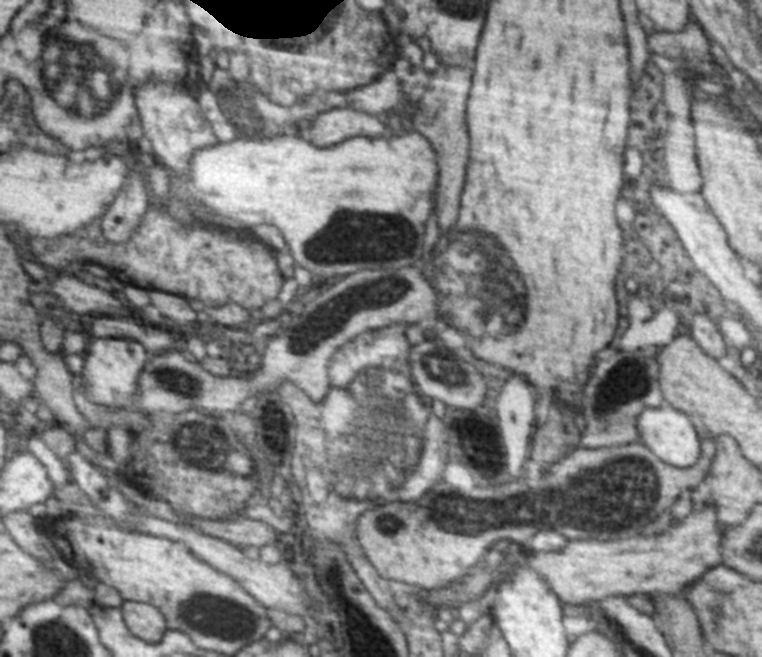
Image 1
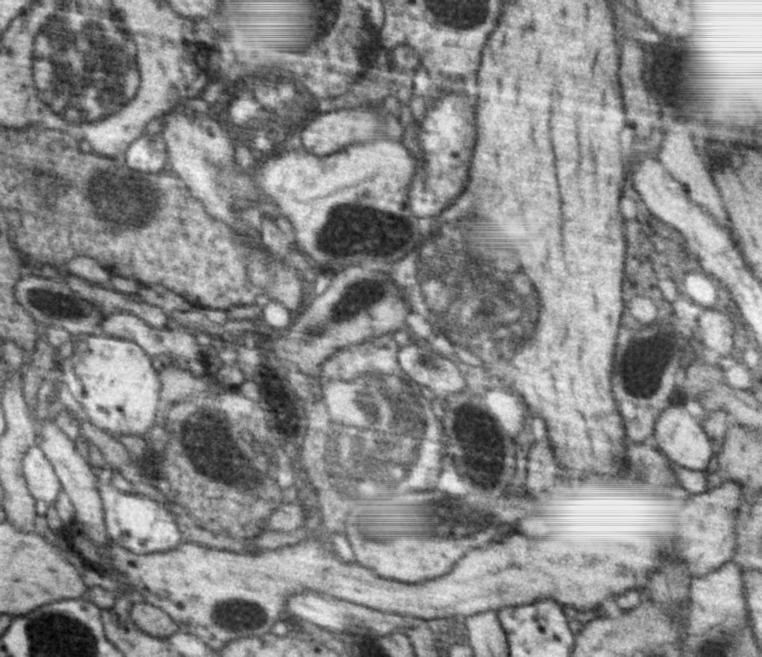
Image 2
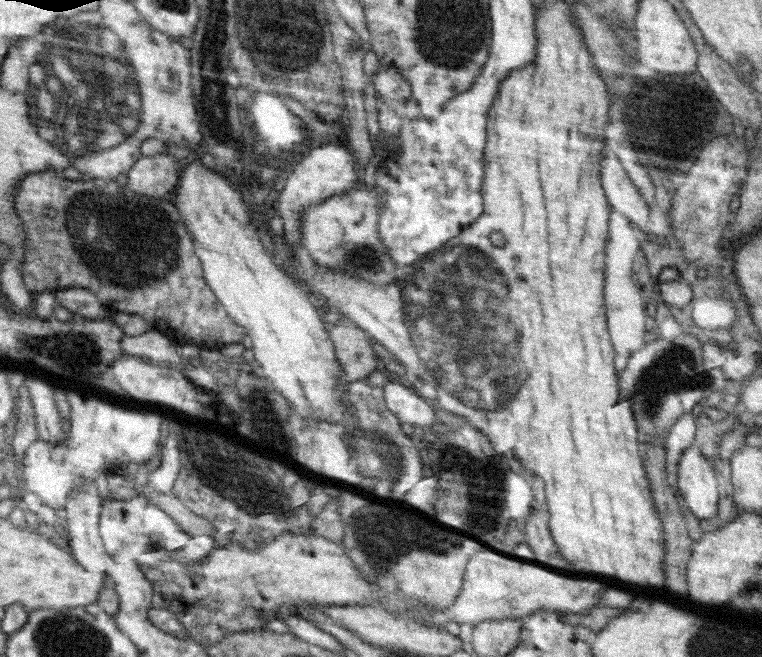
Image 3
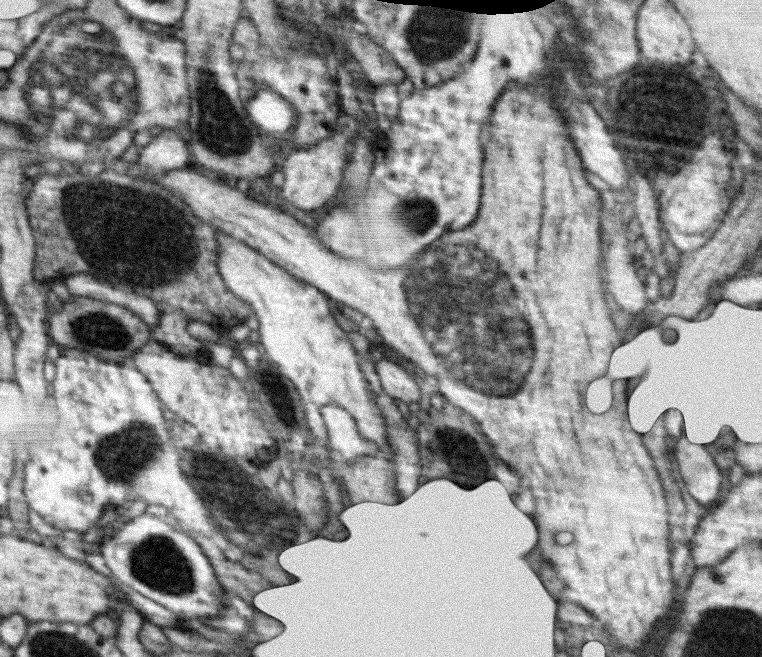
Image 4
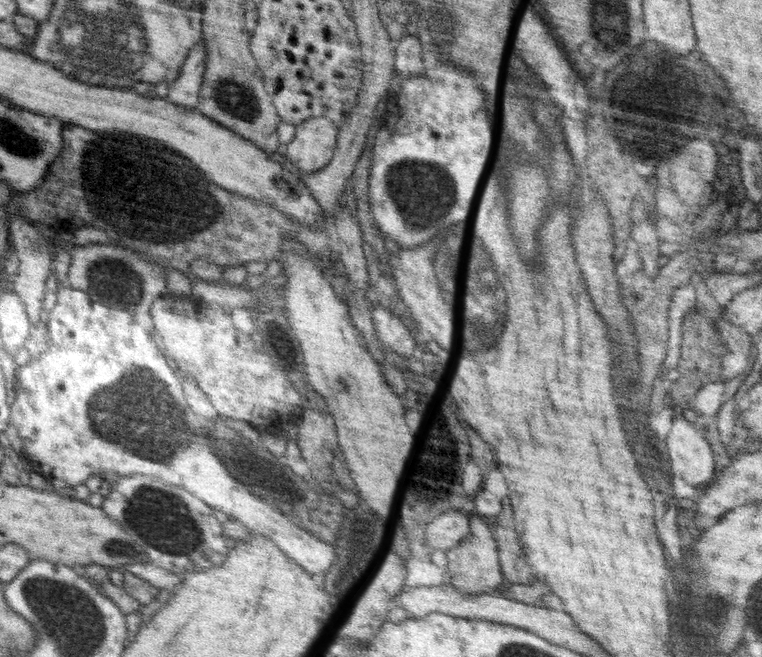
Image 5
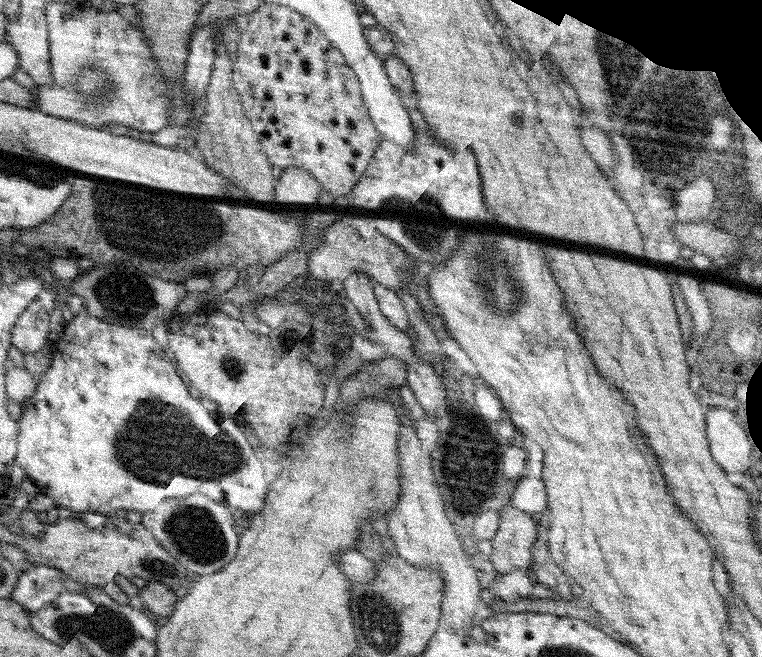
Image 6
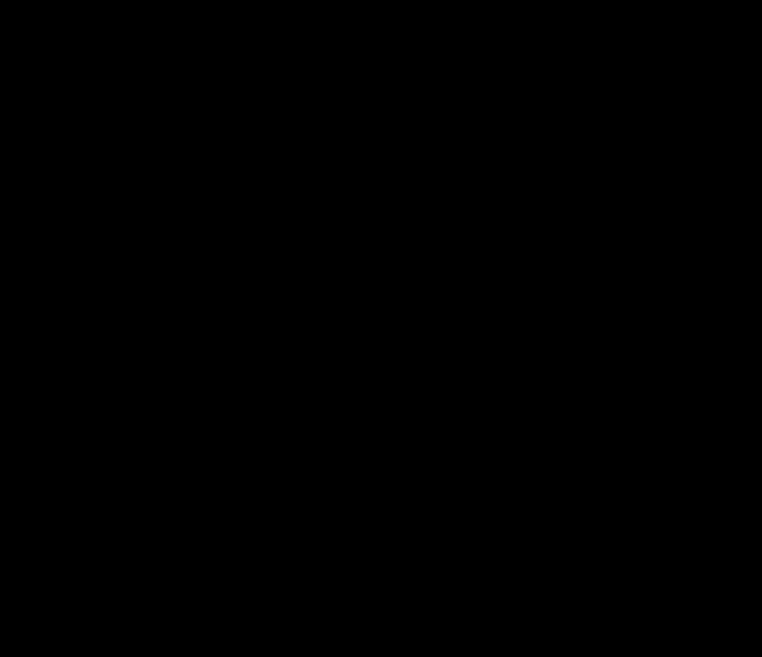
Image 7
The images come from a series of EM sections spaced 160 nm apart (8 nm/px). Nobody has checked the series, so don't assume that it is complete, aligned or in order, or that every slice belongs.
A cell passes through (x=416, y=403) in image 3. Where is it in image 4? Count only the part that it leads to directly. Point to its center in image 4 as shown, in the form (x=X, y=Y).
(x=395, y=380)

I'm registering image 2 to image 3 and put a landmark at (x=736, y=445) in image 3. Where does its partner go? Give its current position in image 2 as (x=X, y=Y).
(x=732, y=408)

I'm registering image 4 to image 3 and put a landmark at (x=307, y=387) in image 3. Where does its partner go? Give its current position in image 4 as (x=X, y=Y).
(x=312, y=372)

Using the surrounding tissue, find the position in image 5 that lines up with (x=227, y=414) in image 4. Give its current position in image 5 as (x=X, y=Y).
(x=225, y=370)

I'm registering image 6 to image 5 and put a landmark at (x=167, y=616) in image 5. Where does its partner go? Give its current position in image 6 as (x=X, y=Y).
(x=188, y=629)

